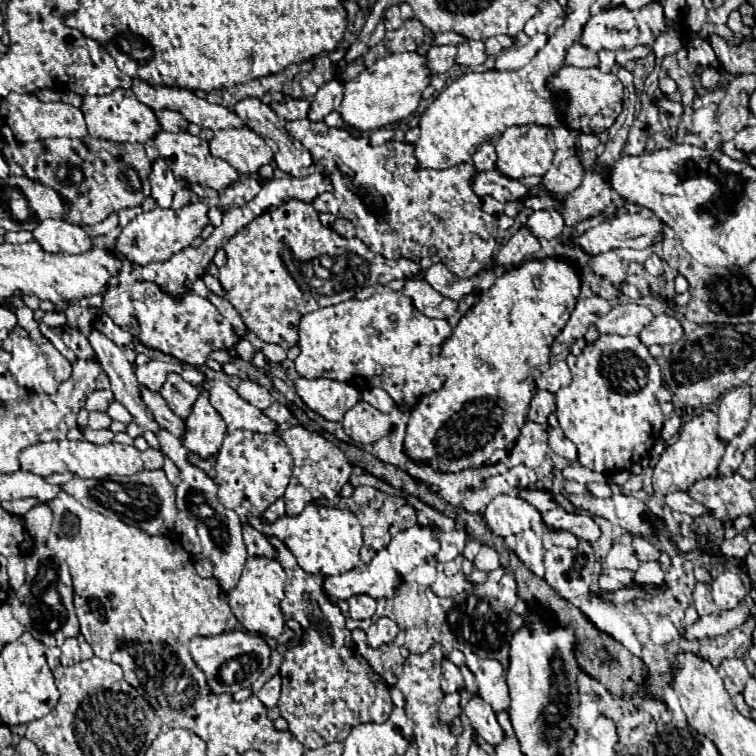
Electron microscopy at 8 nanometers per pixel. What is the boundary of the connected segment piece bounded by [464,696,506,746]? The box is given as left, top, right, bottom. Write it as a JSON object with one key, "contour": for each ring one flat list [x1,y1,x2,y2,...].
{"contour":[[472,696,472,700,464,708,464,712,470,720,468,724,474,730,474,734,480,736,482,740,486,740,490,746,498,746,506,738,490,704,486,704,480,696]]}

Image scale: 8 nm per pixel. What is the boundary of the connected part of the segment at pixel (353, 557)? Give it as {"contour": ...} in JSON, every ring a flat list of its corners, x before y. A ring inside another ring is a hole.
{"contour":[[308,504,302,510,302,514,282,516,272,524,266,524,262,522,262,519,252,517,242,519,241,523,251,525,268,538,270,536,278,538,292,552,298,566,308,574,336,576,336,574,356,568,361,563,360,550,364,544,362,524,348,510]]}

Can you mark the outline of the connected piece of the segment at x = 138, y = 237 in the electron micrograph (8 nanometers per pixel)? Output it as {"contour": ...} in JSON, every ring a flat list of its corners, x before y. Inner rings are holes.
{"contour":[[190,202,182,206,180,210,164,210,164,208,152,208,148,212,136,214,136,218,122,228,120,236,116,238,114,248,130,262,130,264,148,264,150,260,168,260,178,250,192,244,196,236,200,236,200,230,208,224,206,218,208,206,204,202]]}

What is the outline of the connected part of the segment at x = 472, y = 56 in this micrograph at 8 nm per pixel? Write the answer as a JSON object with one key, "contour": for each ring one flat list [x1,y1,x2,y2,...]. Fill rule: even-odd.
{"contour":[[462,40,456,46,456,62,466,64,466,66,476,66,484,62,484,44,478,40]]}

